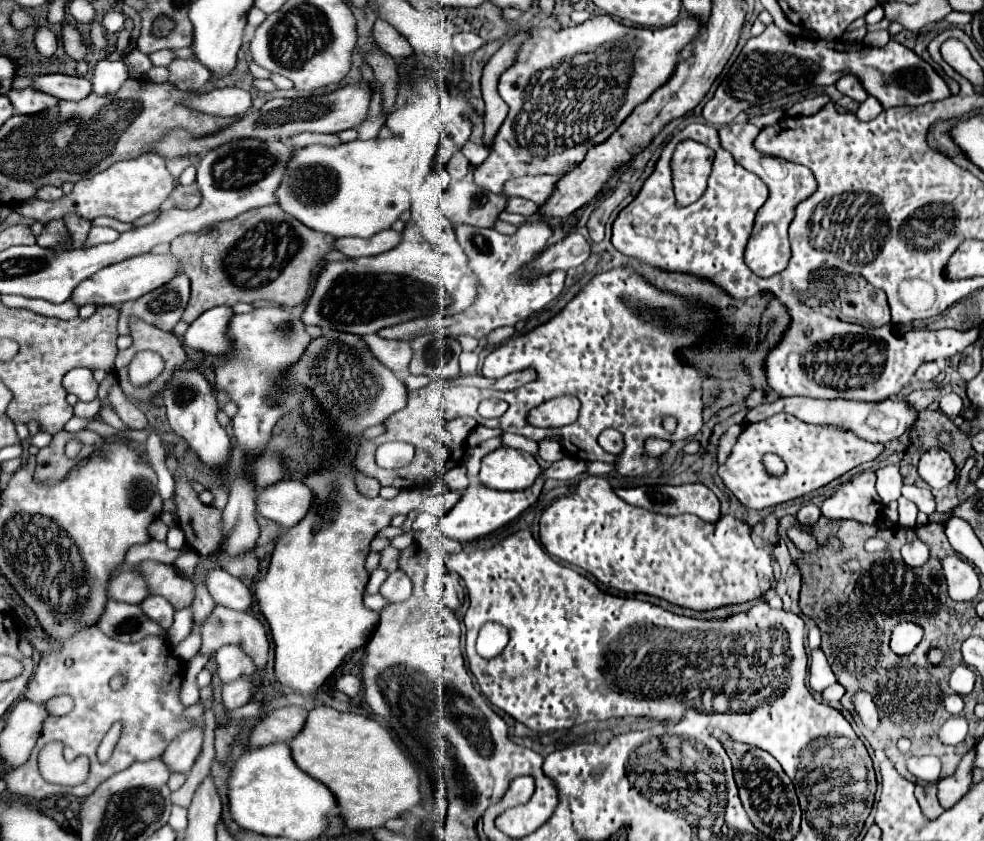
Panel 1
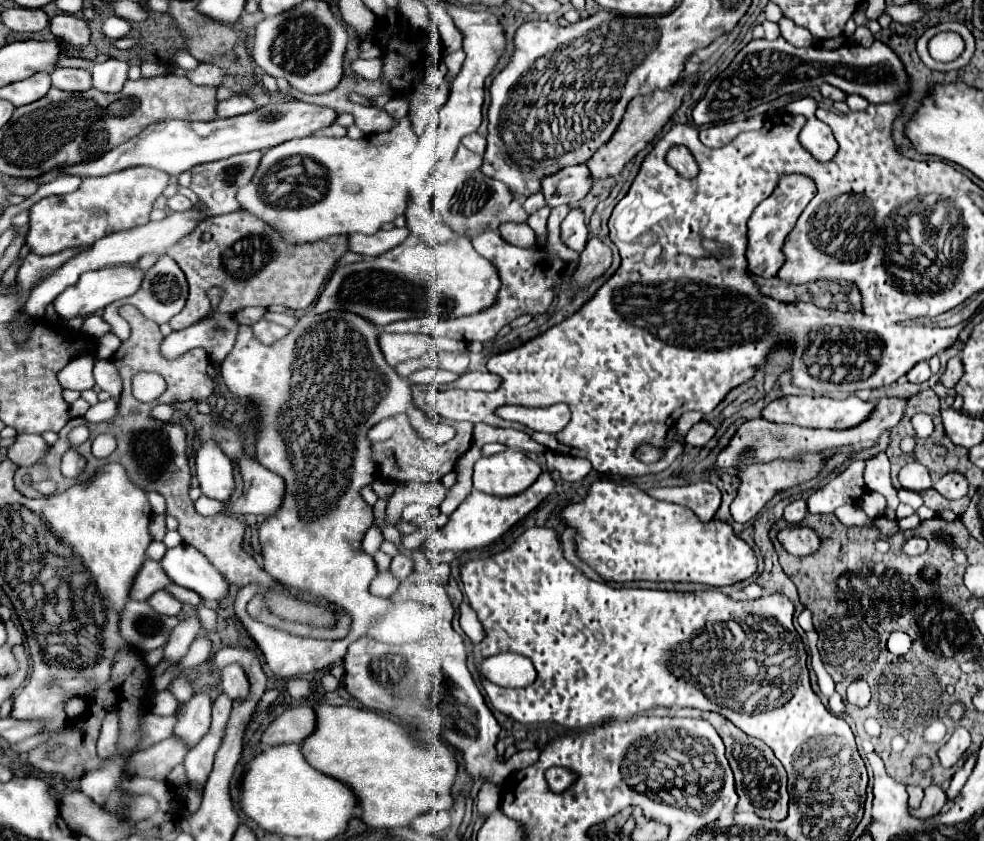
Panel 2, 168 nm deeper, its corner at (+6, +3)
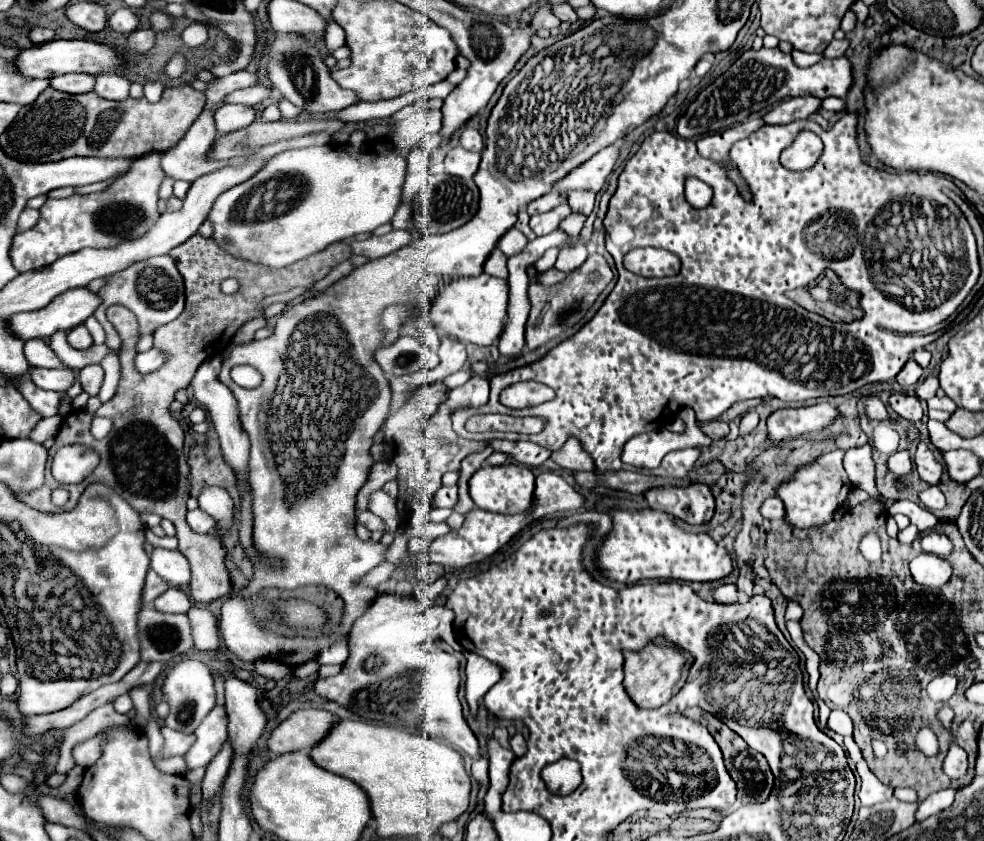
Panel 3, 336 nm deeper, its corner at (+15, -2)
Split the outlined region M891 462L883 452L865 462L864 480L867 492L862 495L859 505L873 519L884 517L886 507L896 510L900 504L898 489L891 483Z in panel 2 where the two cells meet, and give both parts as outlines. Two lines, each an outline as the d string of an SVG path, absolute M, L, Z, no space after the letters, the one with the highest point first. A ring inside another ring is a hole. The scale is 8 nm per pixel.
M878 453L865 462L864 480L867 491L880 493L885 497L886 507L897 509L900 501L898 489L891 483L890 463L886 453Z
M867 491L862 495L859 505L867 513L866 515L873 519L879 519L885 515L886 500L880 493Z

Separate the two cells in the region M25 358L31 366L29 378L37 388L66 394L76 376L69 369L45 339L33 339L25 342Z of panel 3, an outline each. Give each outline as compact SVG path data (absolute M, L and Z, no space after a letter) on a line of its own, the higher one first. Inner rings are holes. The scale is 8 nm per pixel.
M33 339L25 342L23 350L25 358L31 367L44 367L46 369L69 369L45 339Z
M31 367L29 378L37 388L66 394L72 386L76 376L74 375L73 369Z

